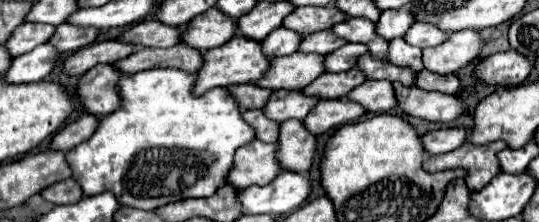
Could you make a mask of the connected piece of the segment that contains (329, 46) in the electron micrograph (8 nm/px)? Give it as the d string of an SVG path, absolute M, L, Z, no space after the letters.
M322 30L322 32L316 32L316 34L308 34L302 38L302 44L298 46L300 52L314 52L314 54L328 54L328 52L334 52L336 48L344 46L346 40L338 38L332 34L332 30Z

